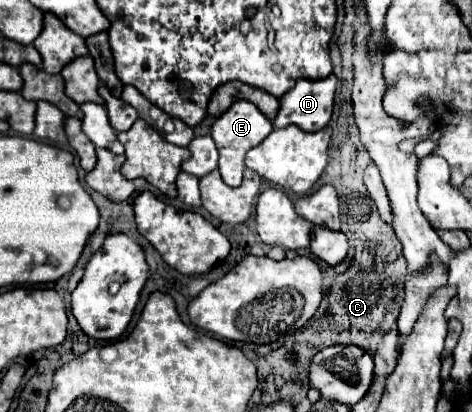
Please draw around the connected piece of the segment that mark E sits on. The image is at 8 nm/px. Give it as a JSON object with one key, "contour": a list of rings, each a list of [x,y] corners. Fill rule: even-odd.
{"contour":[[[237,100],[225,114],[221,114],[213,126],[211,126],[211,138],[215,140],[217,148],[219,148],[219,172],[221,178],[227,186],[239,186],[241,178],[243,178],[243,170],[245,170],[245,154],[255,148],[269,132],[273,130],[273,124],[265,118],[263,112],[259,112],[257,106],[245,102],[245,100]]]}

